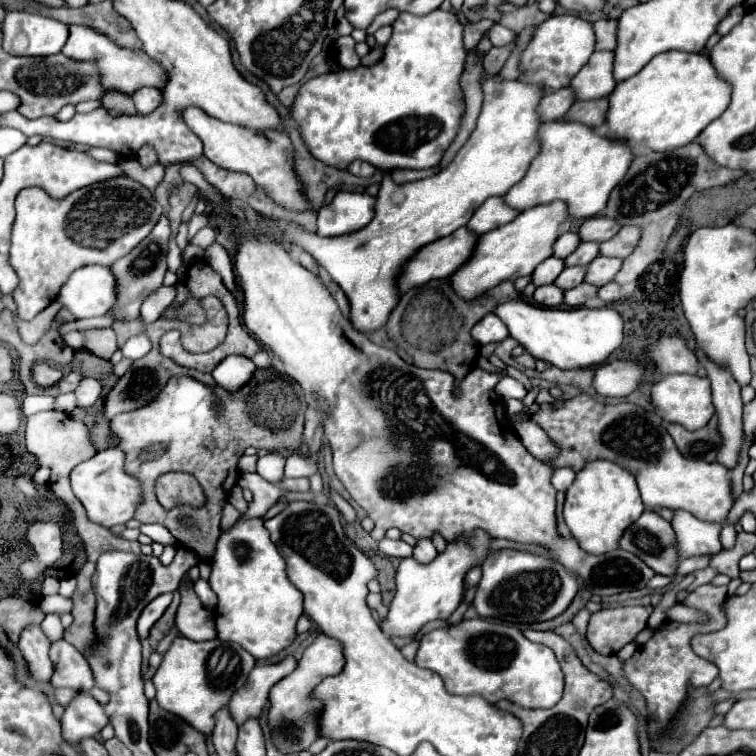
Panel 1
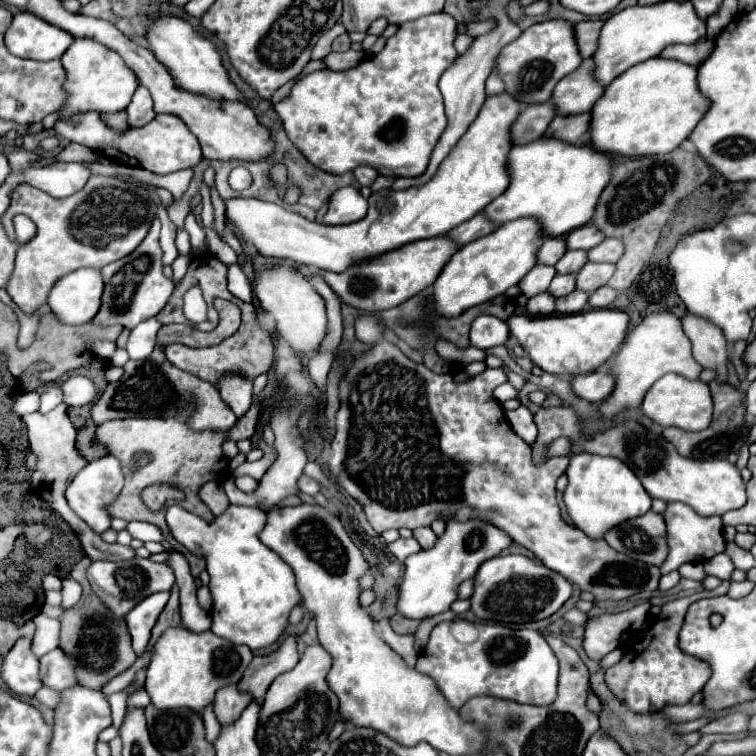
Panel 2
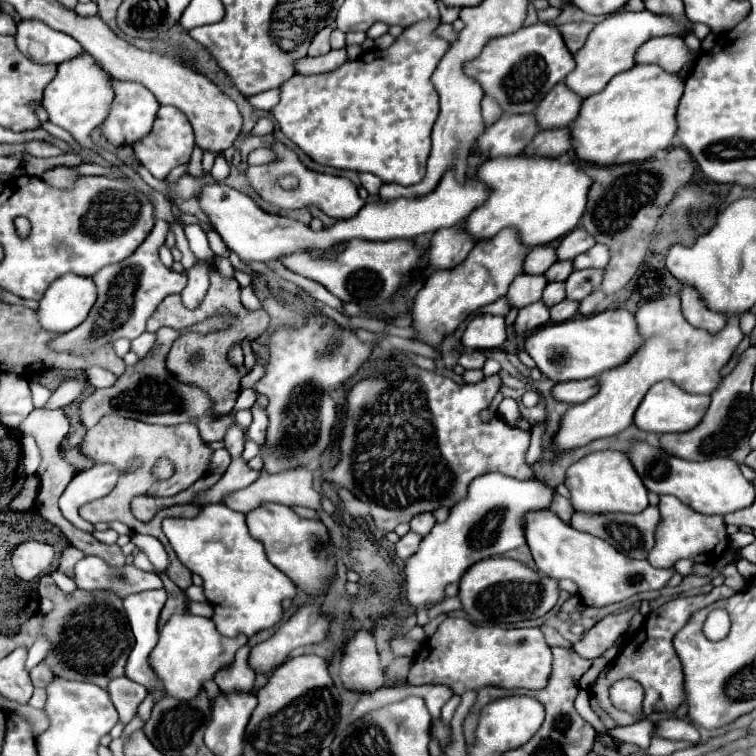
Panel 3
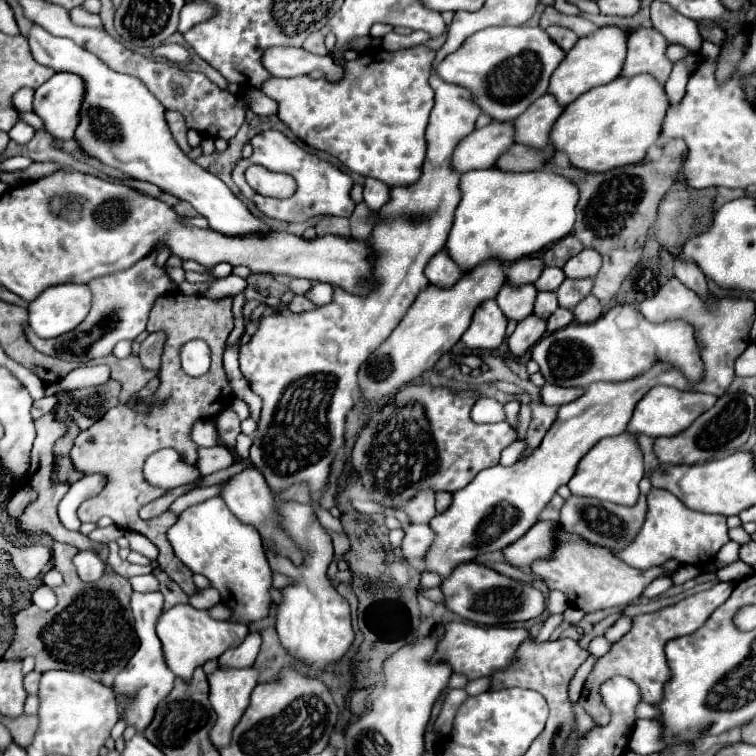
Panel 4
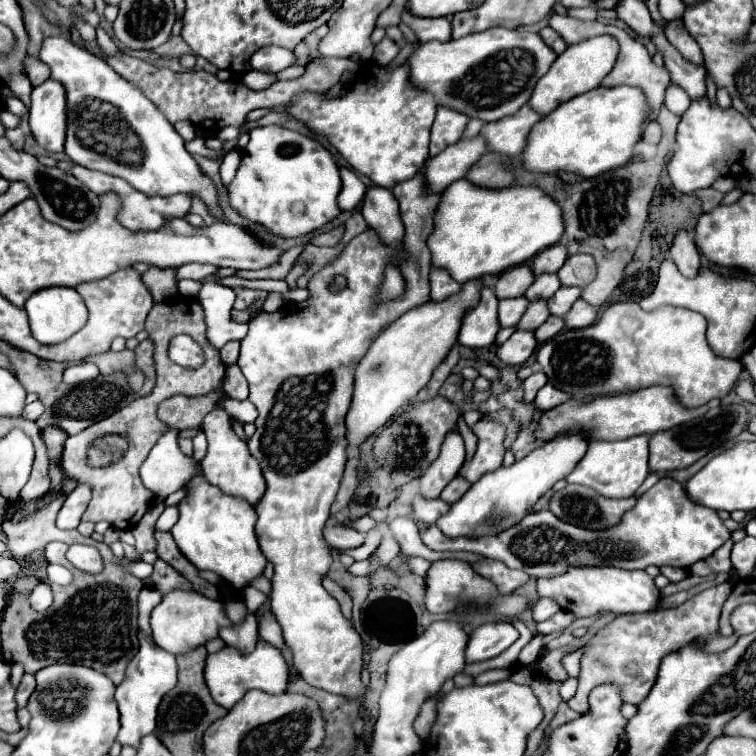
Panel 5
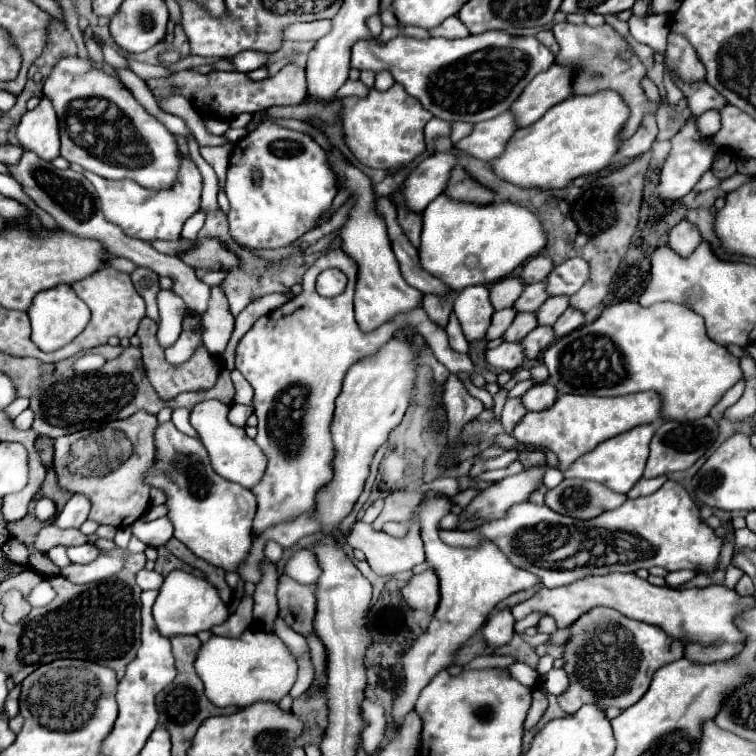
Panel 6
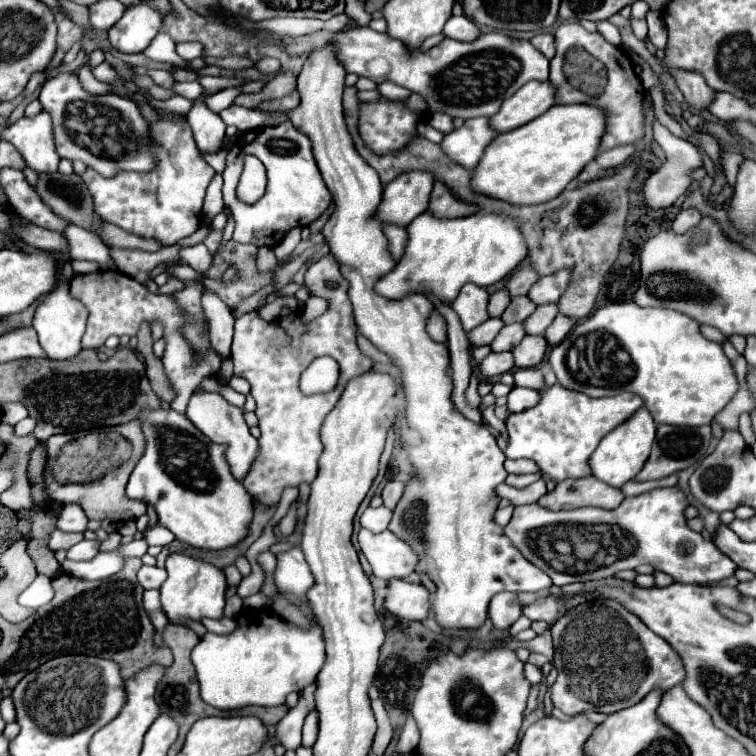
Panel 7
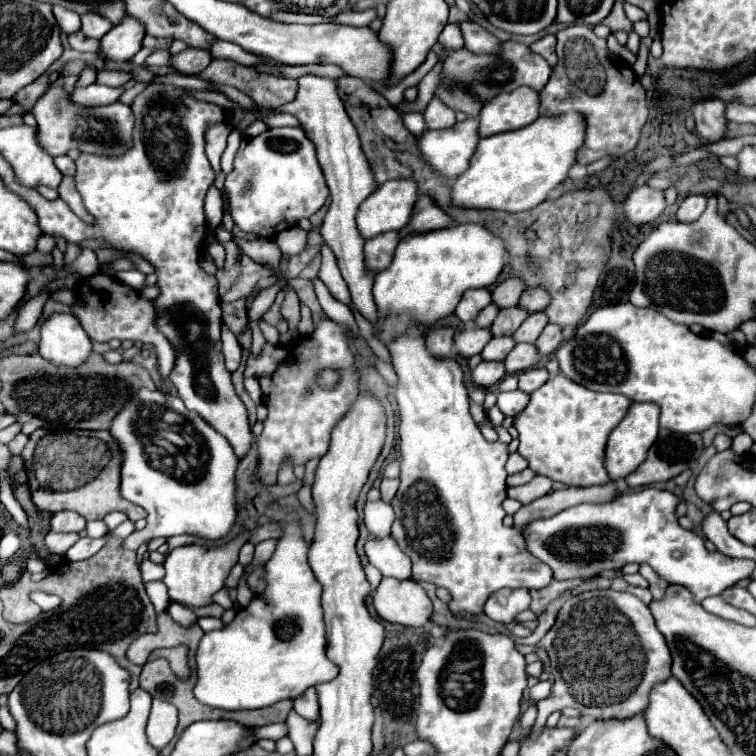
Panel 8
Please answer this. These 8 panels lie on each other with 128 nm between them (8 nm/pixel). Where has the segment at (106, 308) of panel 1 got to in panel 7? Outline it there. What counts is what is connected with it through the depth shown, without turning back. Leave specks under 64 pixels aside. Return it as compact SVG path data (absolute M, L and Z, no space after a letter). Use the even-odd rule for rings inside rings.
M66 264L60 278L58 278L58 286L56 290L52 290L36 308L36 314L32 318L32 326L34 330L38 332L38 340L40 340L40 346L42 350L46 352L48 358L52 360L66 360L66 358L72 358L76 356L82 348L80 348L80 340L82 340L82 334L86 330L86 316L88 316L88 310L86 306L76 300L72 294L70 294L70 278L74 276L72 268Z

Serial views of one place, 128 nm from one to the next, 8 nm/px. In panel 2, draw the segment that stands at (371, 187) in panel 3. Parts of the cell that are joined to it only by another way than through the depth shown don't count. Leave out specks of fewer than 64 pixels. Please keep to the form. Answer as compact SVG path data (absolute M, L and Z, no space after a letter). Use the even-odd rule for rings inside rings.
M358 166L358 168L354 170L354 176L356 176L356 180L358 180L362 186L372 186L372 182L374 182L376 176L378 176L378 172L376 172L374 168L370 168L370 166Z

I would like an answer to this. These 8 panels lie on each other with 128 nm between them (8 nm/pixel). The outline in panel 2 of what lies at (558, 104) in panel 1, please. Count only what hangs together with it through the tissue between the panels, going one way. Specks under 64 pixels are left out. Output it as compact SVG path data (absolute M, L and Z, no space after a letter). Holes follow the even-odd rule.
M552 102L526 106L520 112L520 118L516 120L516 124L512 128L514 142L524 144L524 142L536 140L538 136L542 136L546 132L546 128L554 116L556 116L556 106Z

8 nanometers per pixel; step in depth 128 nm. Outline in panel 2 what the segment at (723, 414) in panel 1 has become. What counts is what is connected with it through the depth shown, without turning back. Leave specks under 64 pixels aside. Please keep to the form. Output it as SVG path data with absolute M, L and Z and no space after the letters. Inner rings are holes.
M692 314L684 316L682 328L692 342L692 354L696 362L706 370L714 370L716 382L726 384L728 344L724 340L724 334L714 324L708 324L708 320L700 320L700 316L692 316Z

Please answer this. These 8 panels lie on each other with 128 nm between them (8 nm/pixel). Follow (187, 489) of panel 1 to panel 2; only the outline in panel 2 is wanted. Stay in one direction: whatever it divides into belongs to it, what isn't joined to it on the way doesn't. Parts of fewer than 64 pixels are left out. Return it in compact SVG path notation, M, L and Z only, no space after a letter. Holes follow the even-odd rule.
M152 484L144 490L144 502L152 510L162 510L168 500L184 500L184 492L178 486L166 486L166 484Z

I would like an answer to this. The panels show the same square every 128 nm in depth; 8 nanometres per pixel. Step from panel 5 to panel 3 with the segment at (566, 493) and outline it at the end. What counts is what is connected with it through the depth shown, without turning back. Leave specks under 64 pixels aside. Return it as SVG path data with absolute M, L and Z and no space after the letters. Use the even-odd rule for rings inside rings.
M648 506L640 514L580 514L576 512L572 516L570 526L574 526L580 532L588 532L592 536L598 536L602 540L608 540L618 552L624 552L626 556L632 556L636 560L644 560L648 552L654 548L654 532L660 522L660 512L656 506Z

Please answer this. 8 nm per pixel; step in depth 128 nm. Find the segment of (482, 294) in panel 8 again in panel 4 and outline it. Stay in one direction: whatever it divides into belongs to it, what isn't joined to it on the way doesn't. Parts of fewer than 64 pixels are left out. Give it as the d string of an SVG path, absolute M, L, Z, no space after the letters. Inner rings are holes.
M442 248L442 250L428 262L424 274L426 274L426 278L430 280L430 284L442 286L442 288L450 288L452 284L458 282L462 270L460 270L460 266L450 258L448 250ZM494 300L476 308L470 328L462 334L462 342L470 350L494 350L506 336L506 316Z

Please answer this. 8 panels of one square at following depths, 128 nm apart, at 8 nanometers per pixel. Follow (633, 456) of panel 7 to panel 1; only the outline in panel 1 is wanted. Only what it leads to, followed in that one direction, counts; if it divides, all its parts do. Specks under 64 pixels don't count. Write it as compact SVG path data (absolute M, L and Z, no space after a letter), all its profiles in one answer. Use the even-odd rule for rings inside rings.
M604 460L590 462L576 474L576 480L568 488L564 502L564 522L572 538L576 538L578 546L588 554L604 554L616 550L624 530L636 522L642 512L644 504L640 504L640 494L632 474L618 464Z

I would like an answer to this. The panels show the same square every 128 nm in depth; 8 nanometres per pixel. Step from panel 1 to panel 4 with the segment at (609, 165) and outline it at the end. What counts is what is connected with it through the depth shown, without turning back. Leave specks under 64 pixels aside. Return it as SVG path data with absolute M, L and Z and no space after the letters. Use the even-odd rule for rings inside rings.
M498 168L472 170L462 174L460 190L462 190L462 200L456 208L454 226L448 234L446 248L450 256L458 260L458 266L464 272L490 258L514 262L524 256L534 256L544 248L548 248L550 244L558 242L560 238L568 236L576 222L578 188L574 180L548 170L540 170L540 172L502 172Z

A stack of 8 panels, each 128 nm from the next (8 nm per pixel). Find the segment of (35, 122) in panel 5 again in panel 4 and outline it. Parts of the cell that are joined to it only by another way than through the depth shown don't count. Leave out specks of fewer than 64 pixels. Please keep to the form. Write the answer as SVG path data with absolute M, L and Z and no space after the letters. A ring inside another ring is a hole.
M58 72L34 94L34 112L44 120L46 130L70 140L80 122L80 104L84 100L84 80L70 72Z

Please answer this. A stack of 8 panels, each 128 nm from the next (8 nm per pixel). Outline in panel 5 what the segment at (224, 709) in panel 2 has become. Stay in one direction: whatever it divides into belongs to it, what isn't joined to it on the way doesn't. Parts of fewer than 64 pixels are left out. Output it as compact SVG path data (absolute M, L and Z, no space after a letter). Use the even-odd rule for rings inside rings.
M248 614L246 620L238 626L232 626L232 628L224 628L220 630L220 638L240 650L242 654L250 654L254 648L256 648L256 642L258 642L258 622L256 622L256 616L254 614Z

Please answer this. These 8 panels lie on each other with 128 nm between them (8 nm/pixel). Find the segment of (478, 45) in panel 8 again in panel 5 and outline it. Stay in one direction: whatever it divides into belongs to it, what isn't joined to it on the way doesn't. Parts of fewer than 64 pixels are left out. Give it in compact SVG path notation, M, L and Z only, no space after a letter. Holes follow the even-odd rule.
M408 6L402 12L402 22L412 28L412 32L420 42L430 42L430 40L448 42L452 34L450 22L446 18L420 18L420 16L414 16L408 10Z

